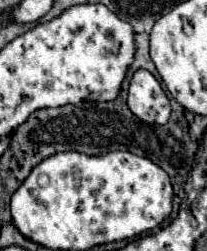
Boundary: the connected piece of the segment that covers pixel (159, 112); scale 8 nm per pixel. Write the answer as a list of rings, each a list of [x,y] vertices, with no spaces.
[[[138,70],[132,76],[128,90],[128,108],[146,124],[164,125],[170,118],[168,96],[148,70]]]

